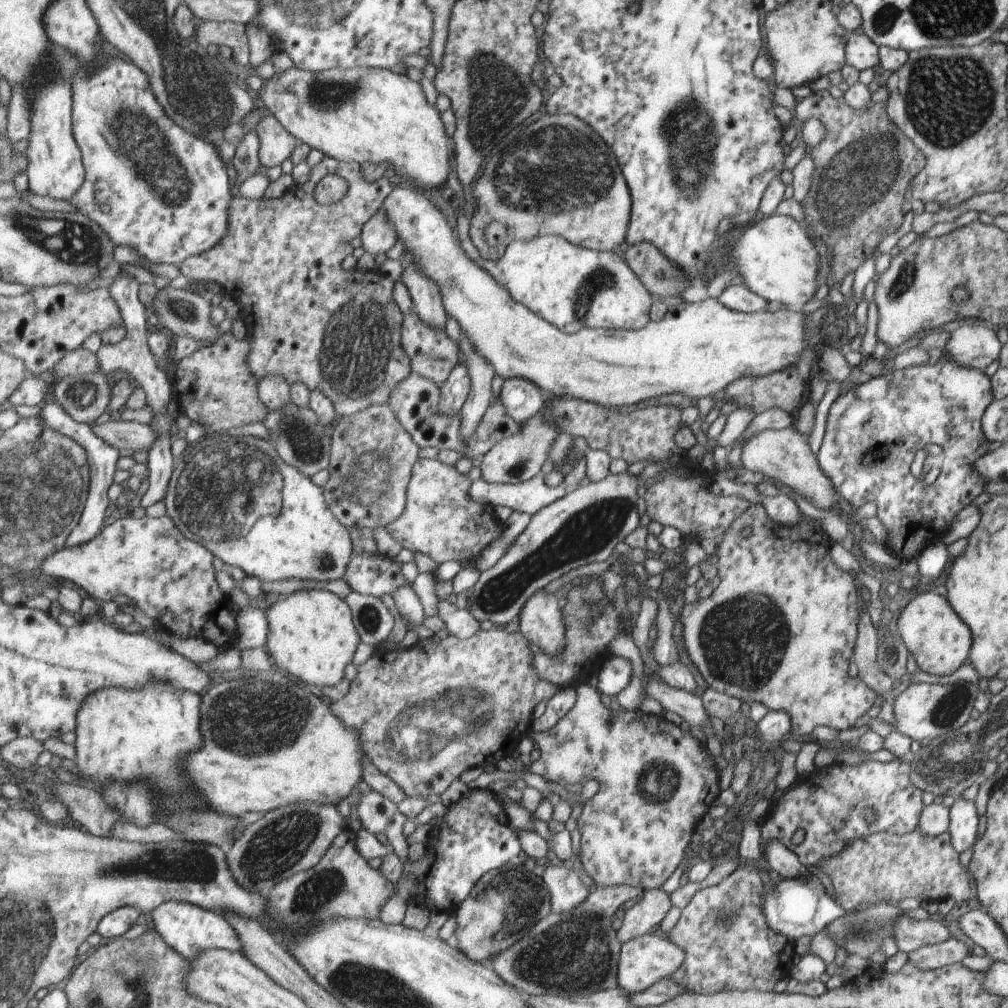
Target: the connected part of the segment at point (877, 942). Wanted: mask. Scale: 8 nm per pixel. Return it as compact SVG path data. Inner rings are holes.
M879 903L873 904L873 906L866 911L836 918L835 920L832 920L825 929L832 938L832 946L843 945L847 955L857 952L861 957L870 960L870 954L874 951L880 950L885 957L889 957L898 951L895 950L895 943L890 928L892 920L895 917L898 917L901 913L905 913L909 918L914 920L928 919L927 912L924 909L921 909L920 906L914 909L901 911L896 907Z

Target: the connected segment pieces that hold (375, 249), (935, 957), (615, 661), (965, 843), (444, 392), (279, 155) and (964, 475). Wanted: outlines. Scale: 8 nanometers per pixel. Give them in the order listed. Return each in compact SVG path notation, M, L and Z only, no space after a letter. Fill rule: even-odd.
M379 207L367 220L360 233L361 247L367 254L387 252L397 242L393 225L388 221L384 210Z
M949 935L943 942L919 947L908 954L908 959L914 967L923 970L936 969L945 964L962 962L970 954L970 949L961 940Z
M617 654L609 655L596 670L597 687L607 696L615 696L623 690L632 676L630 662Z
M960 795L948 808L948 833L955 850L959 853L969 848L977 836L977 814L974 802L965 800Z
M461 364L455 365L450 376L439 386L437 412L446 415L459 413L465 398L469 396L470 386L469 369Z
M273 113L263 117L255 131L260 138L260 161L267 168L283 164L297 148L297 137Z
M941 356L935 364L925 363L895 369L877 377L864 377L839 394L828 409L823 437L816 453L820 470L832 482L845 508L854 510L871 500L876 504L875 516L887 530L884 546L901 560L914 558L927 540L941 538L949 520L984 490L984 481L972 470L972 466L977 457L989 452L981 420L987 405L995 399L987 377ZM927 444L935 444L943 450L943 466L935 482L929 486L909 474L909 464L917 448Z

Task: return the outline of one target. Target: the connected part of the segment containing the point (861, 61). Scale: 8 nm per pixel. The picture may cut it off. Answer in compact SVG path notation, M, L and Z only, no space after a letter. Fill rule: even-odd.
M860 30L850 33L845 46L845 64L858 71L873 68L878 64L878 46Z

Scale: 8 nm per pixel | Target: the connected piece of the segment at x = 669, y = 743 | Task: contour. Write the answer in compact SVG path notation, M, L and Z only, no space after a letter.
M580 683L576 688L576 699L573 706L569 709L569 712L562 716L553 728L549 730L528 734L529 738L533 740L533 748L539 750L539 758L535 761L530 761L530 763L525 767L518 760L513 760L512 758L504 758L502 761L496 762L500 770L504 771L516 771L516 772L533 772L539 774L542 778L552 783L559 783L561 786L572 789L578 788L581 785L588 784L588 780L595 780L598 784L597 791L591 798L589 798L584 804L582 804L582 810L580 816L576 820L576 828L579 831L580 838L580 875L583 880L590 886L594 888L605 888L610 886L628 886L631 888L661 888L661 884L671 876L673 868L679 864L679 860L683 858L683 848L689 844L689 838L691 838L691 832L693 832L693 826L695 822L699 822L699 818L707 812L707 806L715 800L715 796L719 794L719 786L717 786L717 768L713 766L713 760L709 756L709 752L705 750L705 746L697 740L693 740L689 736L689 732L681 730L679 725L669 724L667 720L663 720L661 715L652 715L651 713L643 713L638 709L627 710L624 708L617 708L617 710L611 710L609 707L605 707L599 695L593 688L588 685Z

